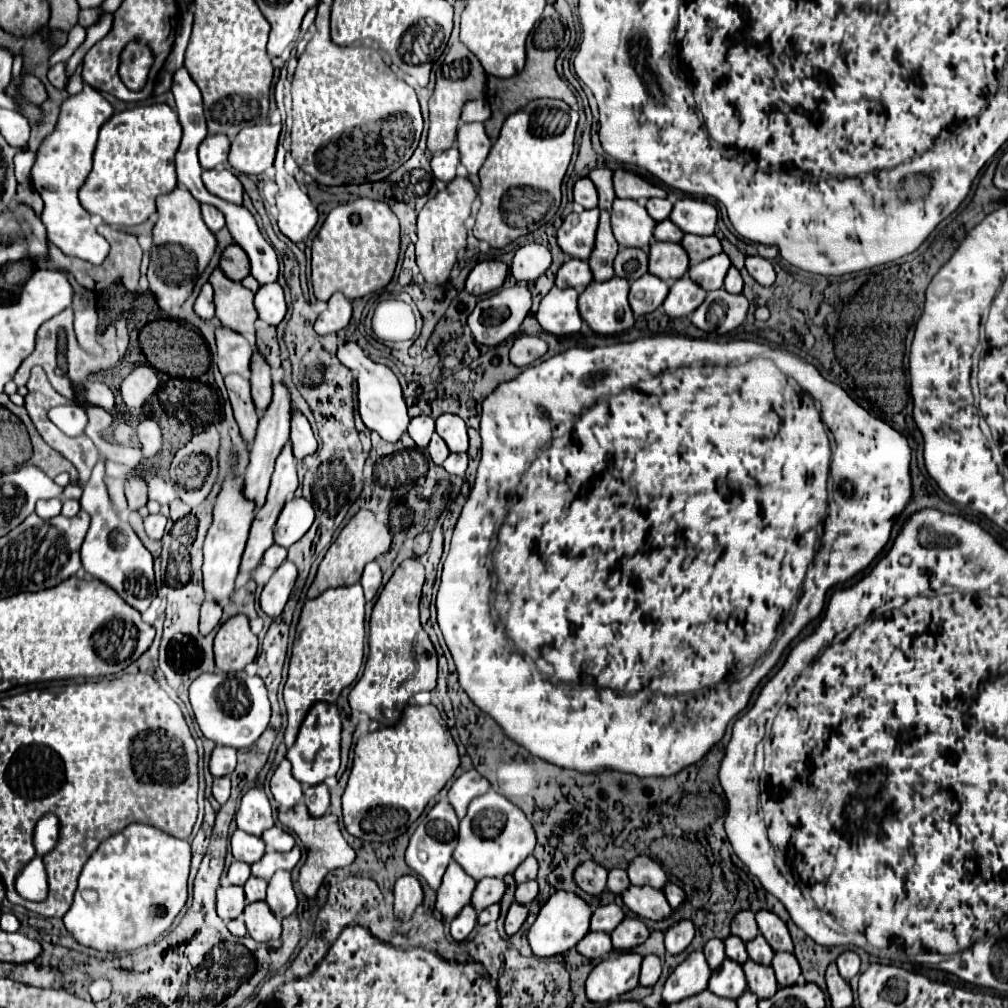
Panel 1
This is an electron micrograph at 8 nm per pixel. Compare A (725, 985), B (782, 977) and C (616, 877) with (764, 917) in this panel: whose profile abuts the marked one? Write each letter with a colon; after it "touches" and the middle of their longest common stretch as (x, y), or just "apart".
A: apart
B: touches (784, 952)
C: apart

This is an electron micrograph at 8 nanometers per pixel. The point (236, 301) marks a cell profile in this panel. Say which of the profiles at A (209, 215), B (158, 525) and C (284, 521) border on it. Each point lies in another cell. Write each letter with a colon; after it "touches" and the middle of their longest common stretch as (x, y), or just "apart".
A: apart
B: apart
C: apart

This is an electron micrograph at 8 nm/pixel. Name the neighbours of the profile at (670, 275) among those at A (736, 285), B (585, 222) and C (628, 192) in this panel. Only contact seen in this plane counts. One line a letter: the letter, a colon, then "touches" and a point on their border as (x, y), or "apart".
A: apart
B: apart
C: apart

